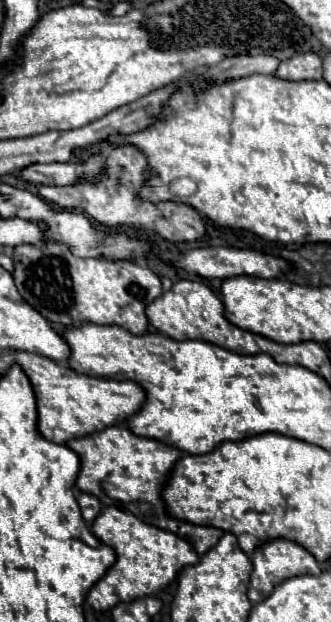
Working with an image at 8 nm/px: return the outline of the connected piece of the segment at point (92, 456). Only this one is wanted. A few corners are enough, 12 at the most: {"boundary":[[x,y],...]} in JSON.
{"boundary":[[125,425],[71,439],[75,485],[199,555],[217,527],[165,513],[161,489],[179,449]]}

